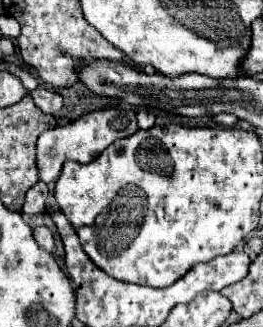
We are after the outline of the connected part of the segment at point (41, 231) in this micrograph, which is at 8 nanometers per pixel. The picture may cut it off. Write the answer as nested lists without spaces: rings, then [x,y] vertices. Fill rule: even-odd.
[[[39,226],[33,230],[33,238],[37,240],[37,244],[49,252],[53,252],[53,246],[55,246],[55,240],[53,240],[53,232],[47,228],[47,226]]]

